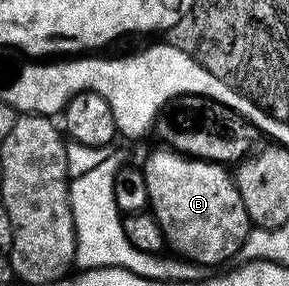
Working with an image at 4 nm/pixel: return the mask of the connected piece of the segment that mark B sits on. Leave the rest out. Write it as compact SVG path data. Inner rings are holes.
M169 147L161 148L147 159L141 171L148 183L149 212L160 223L167 246L174 248L179 258L193 261L195 265L215 267L229 257L237 258L252 226L231 170L214 161L197 161Z

